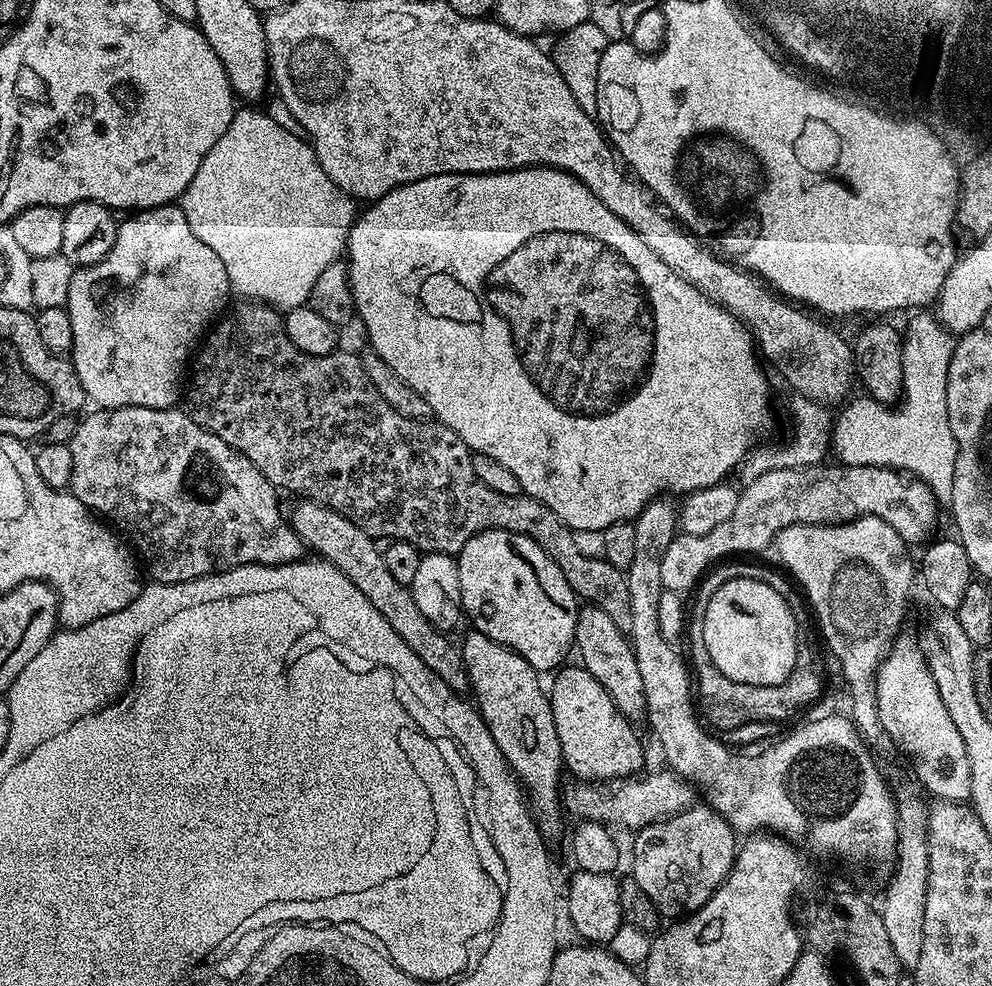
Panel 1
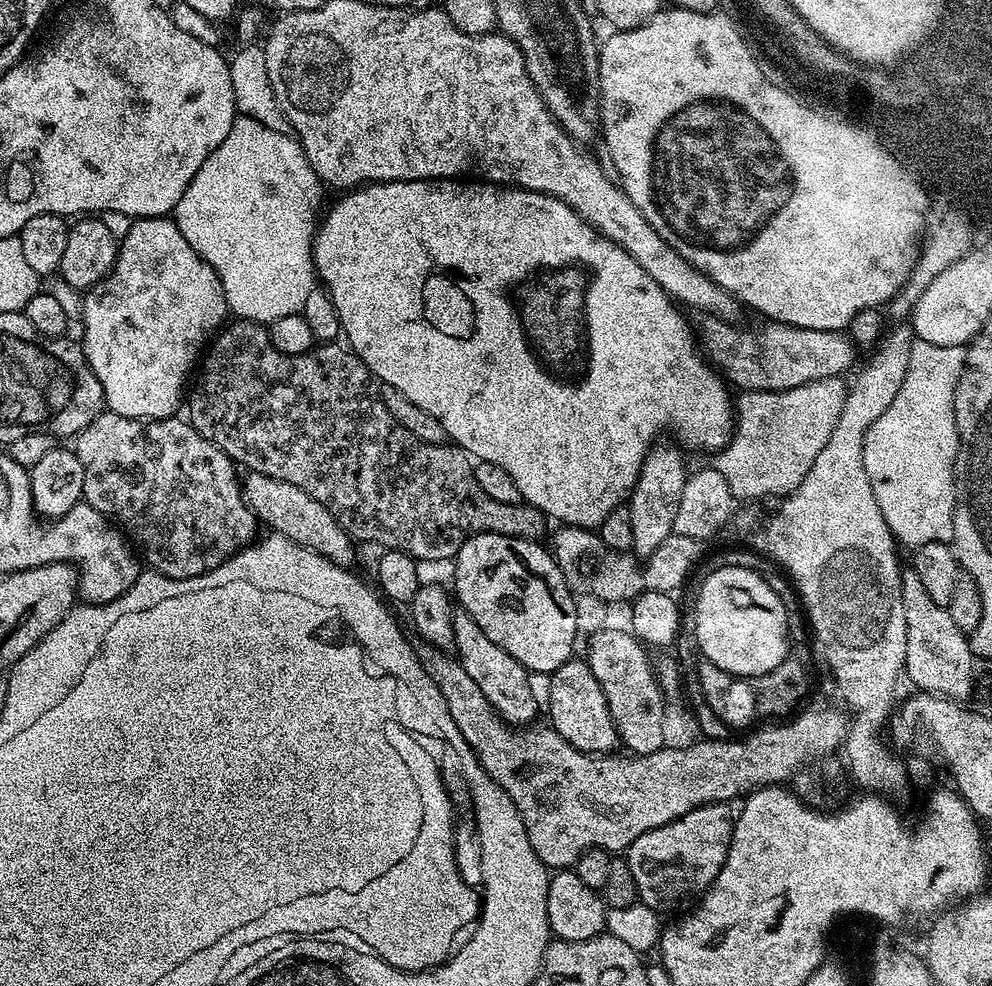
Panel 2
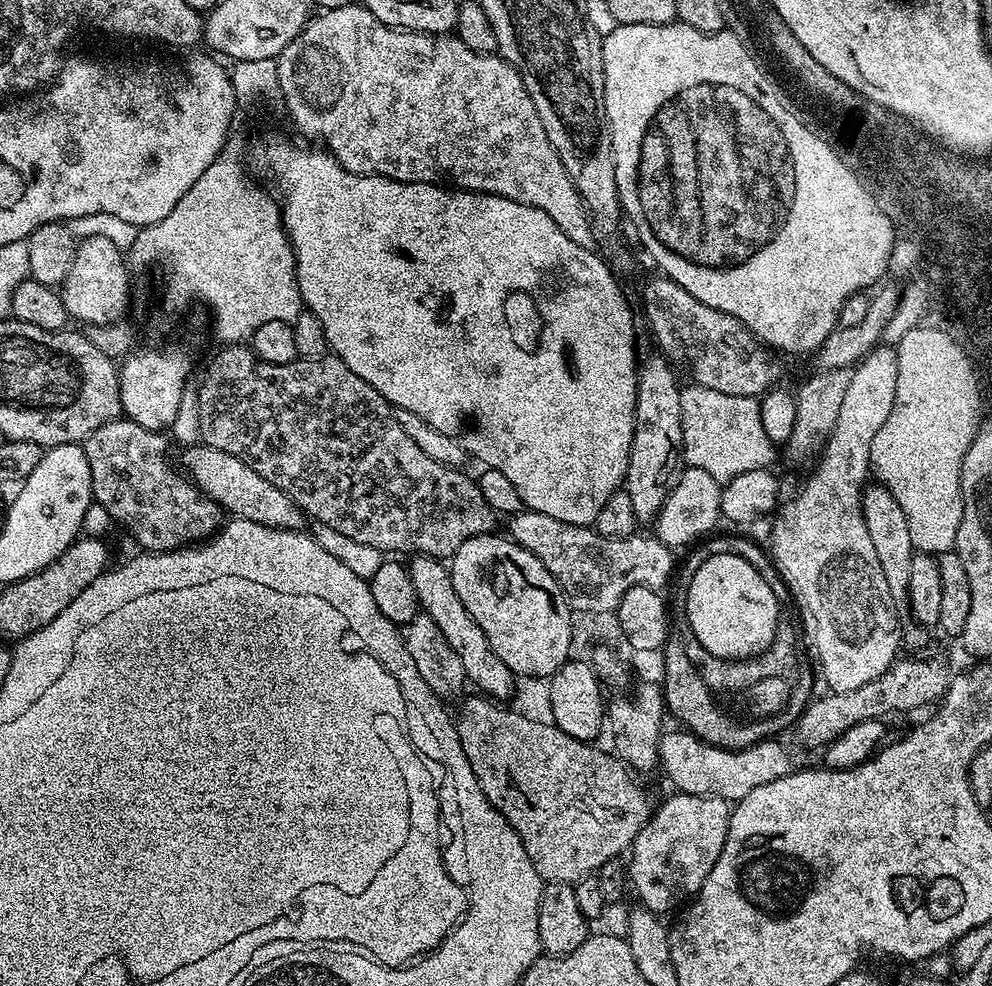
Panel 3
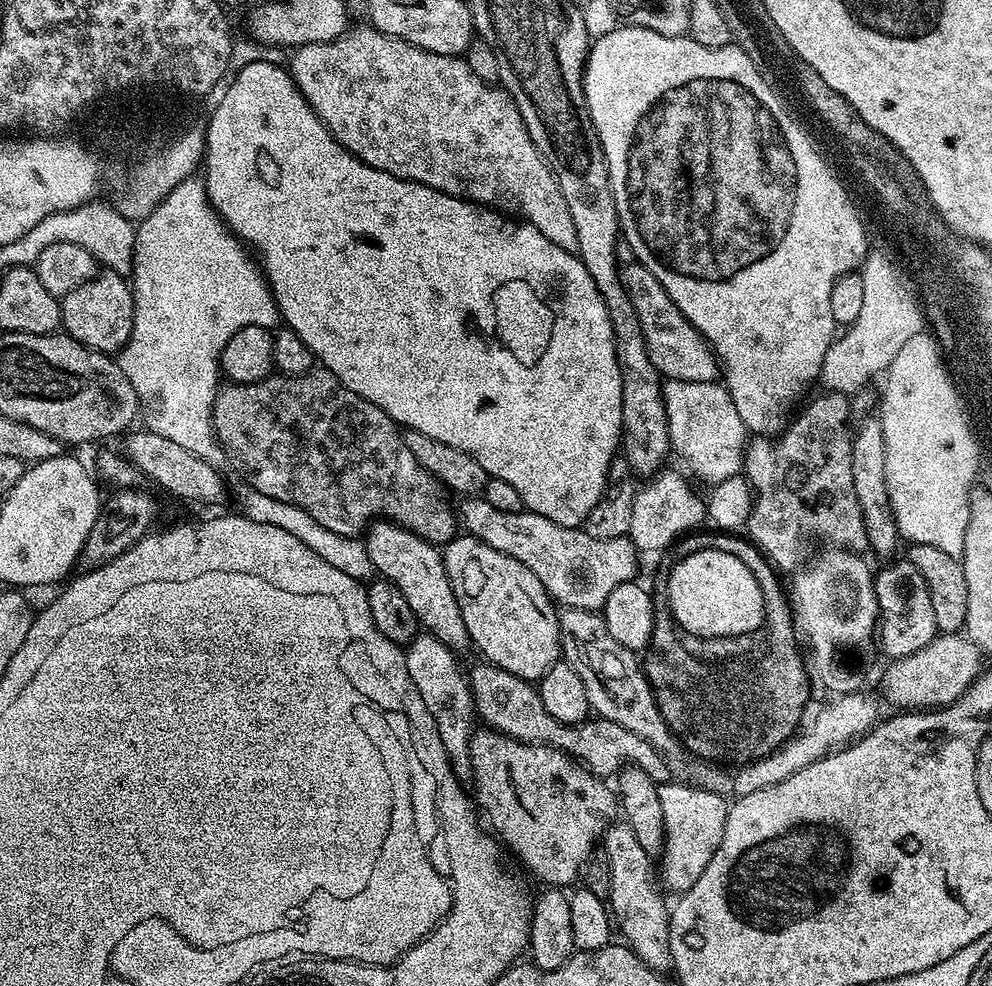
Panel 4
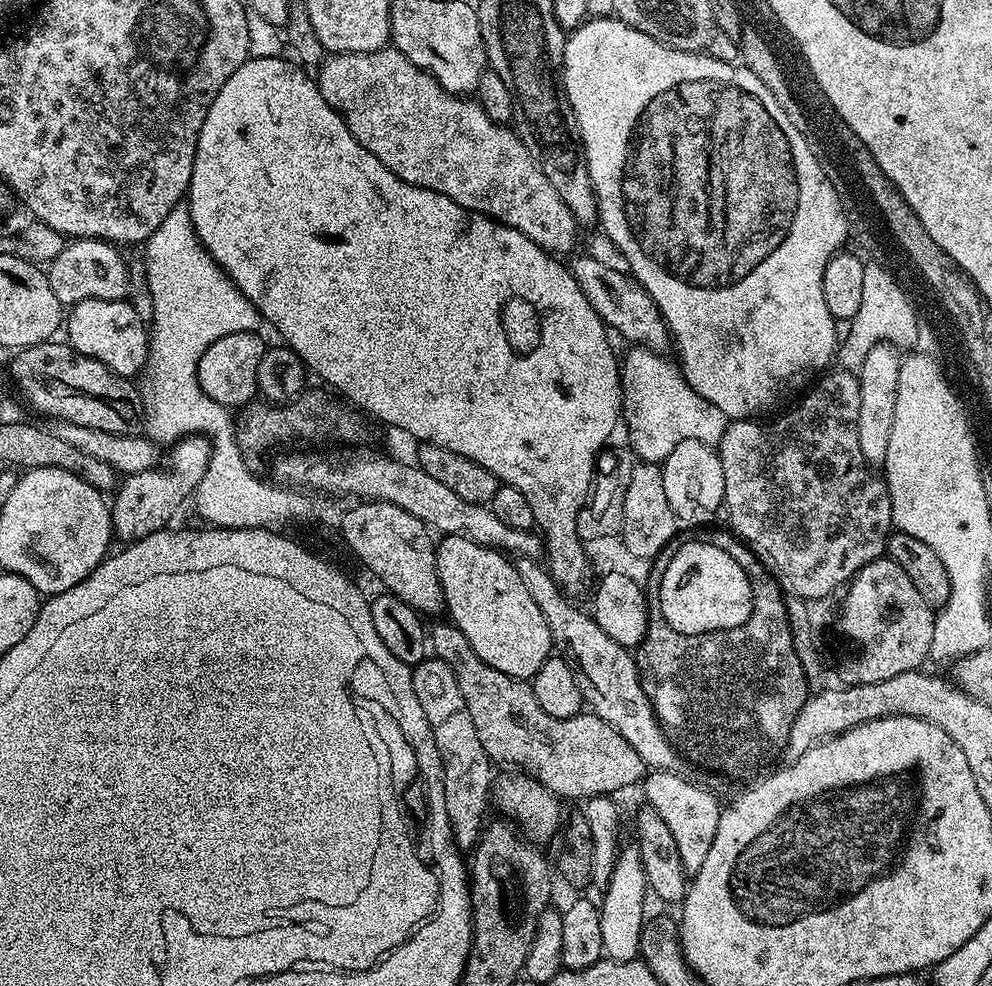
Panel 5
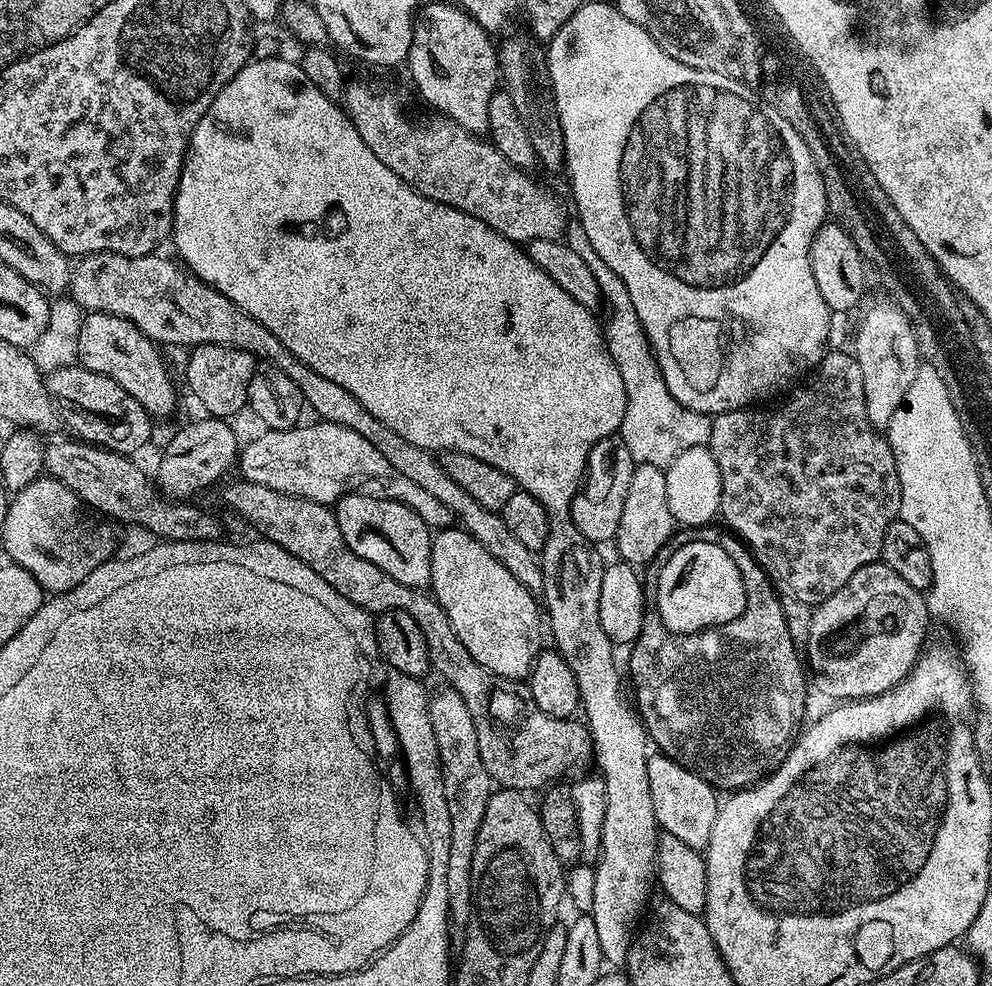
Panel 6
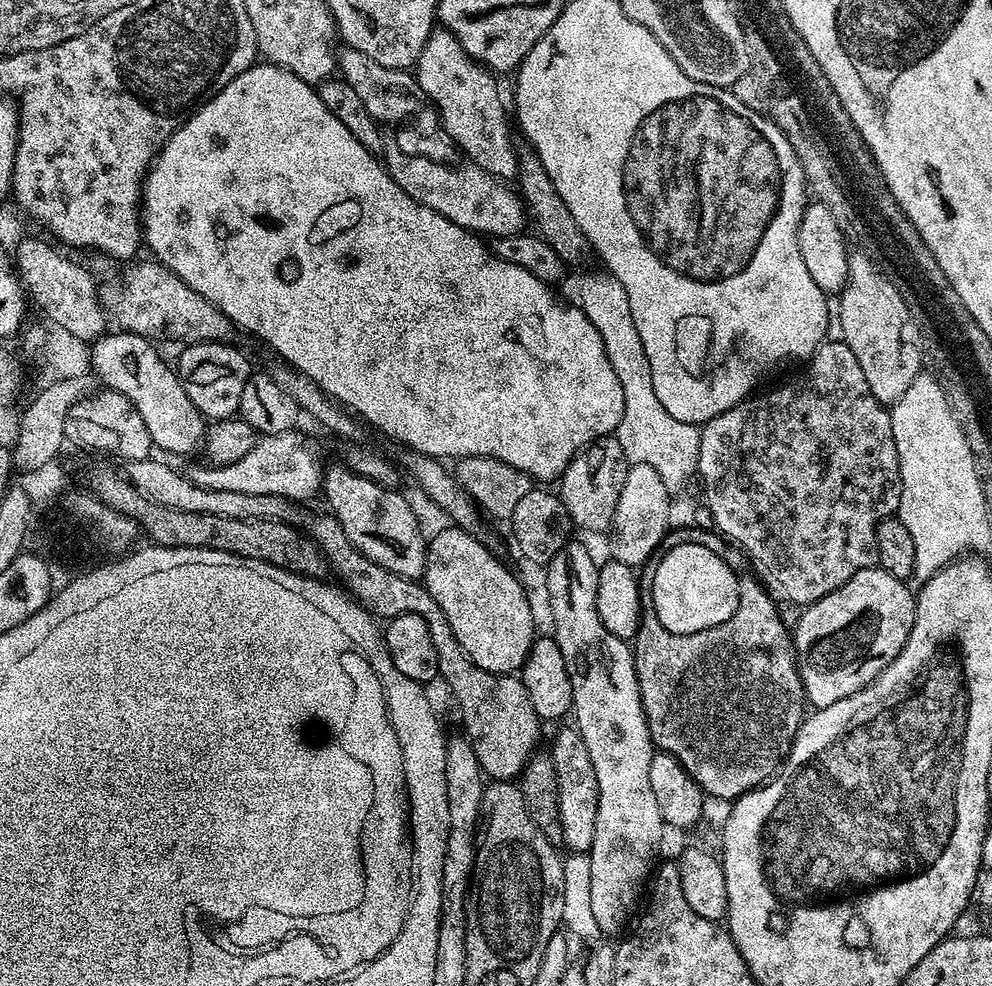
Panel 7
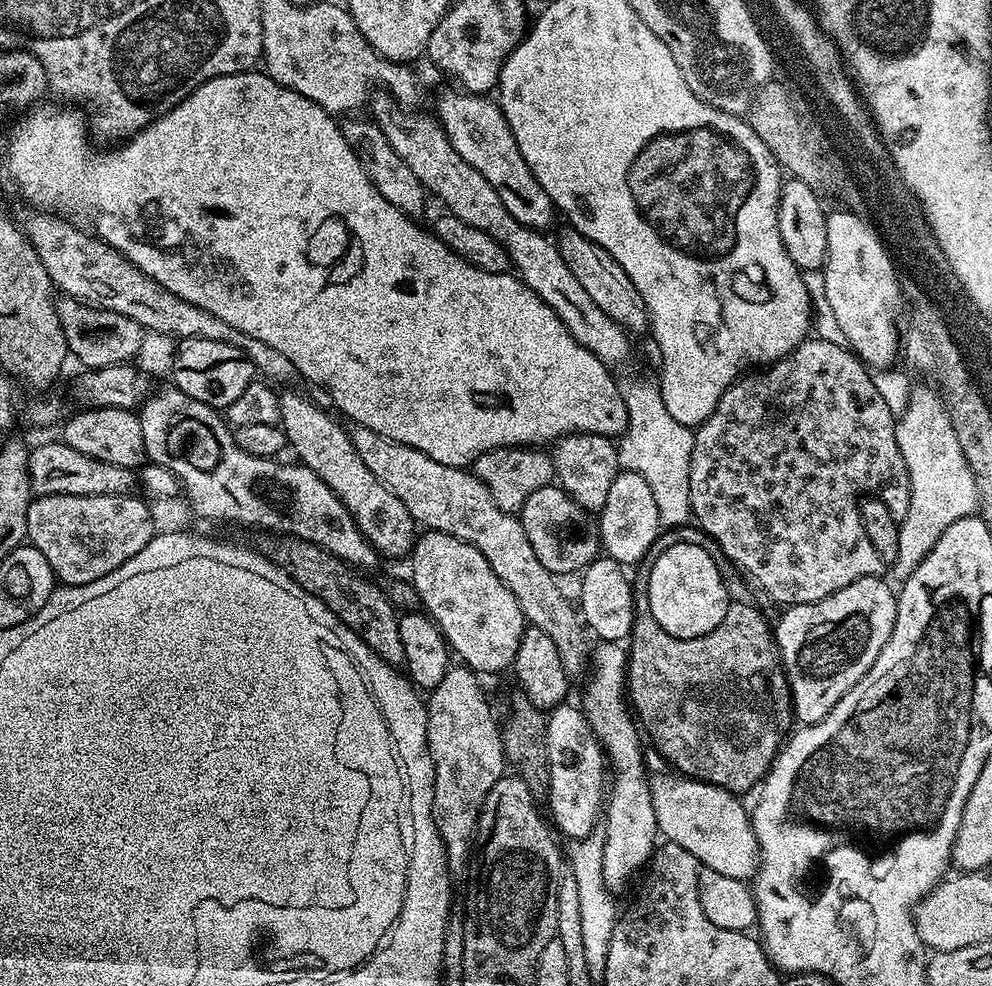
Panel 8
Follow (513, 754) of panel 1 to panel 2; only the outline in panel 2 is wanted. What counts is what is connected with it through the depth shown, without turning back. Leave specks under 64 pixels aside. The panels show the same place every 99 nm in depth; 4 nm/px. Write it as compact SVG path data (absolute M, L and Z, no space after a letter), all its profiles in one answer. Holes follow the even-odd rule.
M463 610L453 611L452 629L454 630L454 642L456 647L454 655L461 666L478 682L478 690L486 694L486 702L494 706L494 710L506 723L513 726L528 726L533 723L536 716L536 692L532 689L530 673L523 668L518 661L510 658L502 646L494 646L490 638L470 618L470 614Z

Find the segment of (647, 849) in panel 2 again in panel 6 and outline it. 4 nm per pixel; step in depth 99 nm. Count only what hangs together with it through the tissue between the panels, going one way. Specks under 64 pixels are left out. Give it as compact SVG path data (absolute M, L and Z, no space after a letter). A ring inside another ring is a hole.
M661 752L649 755L646 774L657 825L663 831L674 834L679 841L685 842L691 848L705 849L720 805L712 785Z

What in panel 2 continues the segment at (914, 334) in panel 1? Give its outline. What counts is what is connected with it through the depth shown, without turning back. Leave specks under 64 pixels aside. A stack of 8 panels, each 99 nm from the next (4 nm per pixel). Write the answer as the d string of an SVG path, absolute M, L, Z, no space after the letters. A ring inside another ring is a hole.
M917 339L910 350L910 366L906 370L906 378L902 382L902 390L898 390L898 398L886 406L882 418L878 418L866 430L864 435L864 445L862 446L862 462L866 466L866 478L870 478L870 486L874 490L874 498L879 500L884 508L884 517L888 523L888 528L892 535L896 537L901 545L904 544L908 550L915 550L926 546L926 542L951 541L954 534L954 510L956 509L956 455L960 449L960 435L956 429L956 419L954 418L954 394L960 381L960 376L964 372L963 363L964 352L961 347L931 345L930 342Z

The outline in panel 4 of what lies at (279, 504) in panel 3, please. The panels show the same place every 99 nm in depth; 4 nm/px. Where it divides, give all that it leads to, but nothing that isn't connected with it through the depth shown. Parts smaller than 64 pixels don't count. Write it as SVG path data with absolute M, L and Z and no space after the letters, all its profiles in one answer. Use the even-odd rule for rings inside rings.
M132 430L123 437L123 455L128 457L141 477L149 476L160 488L165 488L172 496L180 500L193 500L196 504L216 504L224 496L224 480L220 477L220 468L207 464L190 450L182 450L170 442L170 438L162 438L162 434L154 434L147 430Z

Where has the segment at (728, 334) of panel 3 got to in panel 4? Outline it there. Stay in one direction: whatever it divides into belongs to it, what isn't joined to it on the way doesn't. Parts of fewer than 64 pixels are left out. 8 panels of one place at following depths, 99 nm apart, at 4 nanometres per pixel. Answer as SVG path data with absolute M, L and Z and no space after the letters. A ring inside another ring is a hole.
M639 262L631 263L625 263L622 268L624 289L626 294L630 294L630 302L634 302L634 310L638 314L638 322L646 338L646 350L650 354L650 360L660 371L661 377L682 382L715 381L721 375L722 368L711 344L685 318L682 310L674 306L666 290L662 290L658 278L654 278L654 274L650 274L650 270L646 270L646 266Z

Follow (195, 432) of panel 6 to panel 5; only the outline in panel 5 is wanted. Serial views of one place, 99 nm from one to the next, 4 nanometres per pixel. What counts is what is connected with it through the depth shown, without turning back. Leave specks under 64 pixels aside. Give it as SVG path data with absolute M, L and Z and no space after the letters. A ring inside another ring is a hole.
M186 436L183 440L177 440L171 445L169 452L172 453L169 456L167 453L166 464L168 460L170 470L161 471L162 468L157 466L147 472L123 477L116 501L113 499L110 507L113 533L119 539L121 536L124 542L141 540L143 536L167 529L173 523L172 515L187 500L189 503L190 497L206 474L212 457L212 442L207 436Z

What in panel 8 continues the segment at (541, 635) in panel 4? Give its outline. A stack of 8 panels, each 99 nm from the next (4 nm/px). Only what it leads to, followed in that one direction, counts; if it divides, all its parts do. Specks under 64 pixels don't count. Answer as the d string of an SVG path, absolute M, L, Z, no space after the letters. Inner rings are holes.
M431 530L417 535L411 560L410 582L420 595L423 611L436 621L449 649L480 674L511 669L526 621L514 594L494 574L490 562L464 540Z

